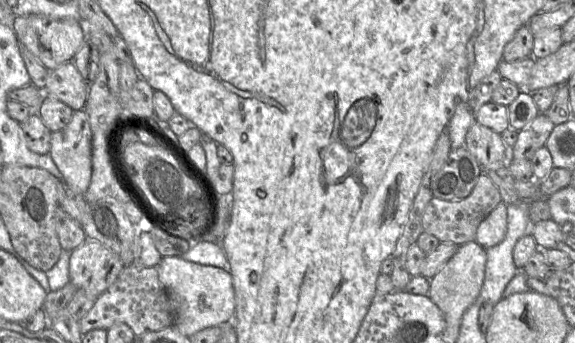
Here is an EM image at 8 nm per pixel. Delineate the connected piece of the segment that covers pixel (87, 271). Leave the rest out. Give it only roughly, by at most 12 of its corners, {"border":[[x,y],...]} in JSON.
{"border":[[97,240],[71,251],[70,282],[100,296],[124,268]]}

